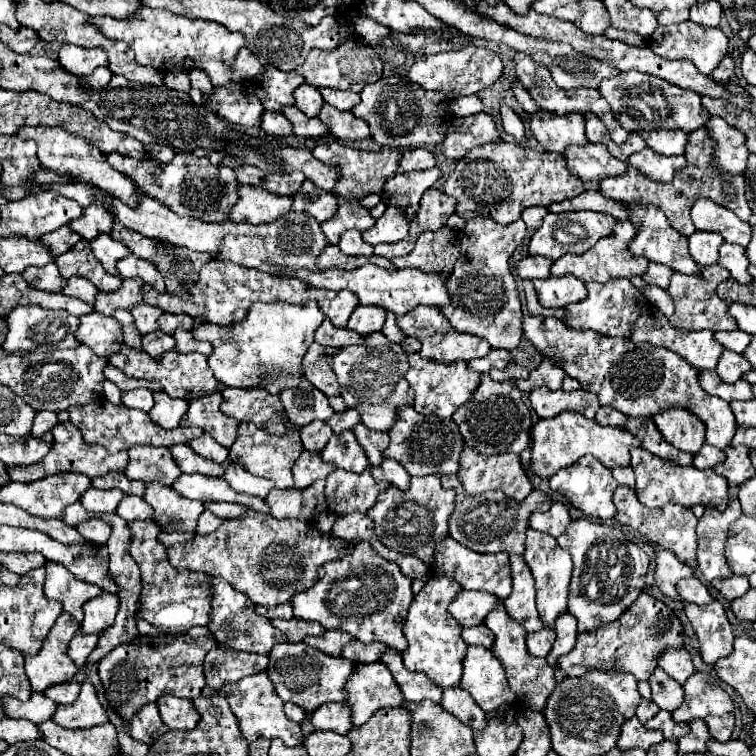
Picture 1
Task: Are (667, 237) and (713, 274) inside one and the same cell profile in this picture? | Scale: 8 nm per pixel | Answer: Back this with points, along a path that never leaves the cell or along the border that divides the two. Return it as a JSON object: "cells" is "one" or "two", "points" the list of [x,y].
{"cells":"two","points":[[674,271],[679,271],[680,273],[684,273],[684,275],[691,275],[699,273],[701,268]]}

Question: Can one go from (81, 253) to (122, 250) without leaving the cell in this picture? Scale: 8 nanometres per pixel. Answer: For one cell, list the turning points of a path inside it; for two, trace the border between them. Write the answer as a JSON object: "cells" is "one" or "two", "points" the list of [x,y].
{"cells":"two","points":[[90,241],[90,247],[94,252],[96,259],[102,264],[102,267],[104,267],[104,269],[108,273],[111,273],[112,275],[118,274]]}

